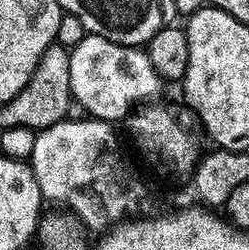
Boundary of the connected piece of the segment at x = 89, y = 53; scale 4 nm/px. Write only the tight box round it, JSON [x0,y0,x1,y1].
[69,33,161,122]

